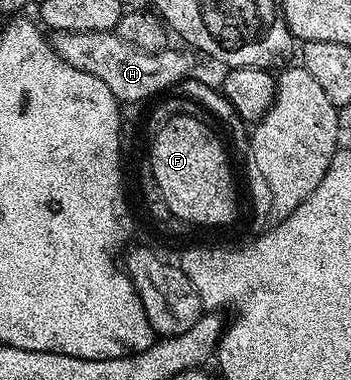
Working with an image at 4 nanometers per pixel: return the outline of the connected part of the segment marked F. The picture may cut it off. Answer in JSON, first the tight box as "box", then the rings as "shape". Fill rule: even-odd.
{"box":[147,117,237,225],"shape":[[[172,117],[166,126],[163,126],[161,130],[154,132],[152,134],[153,146],[149,149],[149,154],[147,154],[147,160],[151,165],[151,170],[153,170],[155,175],[155,183],[158,184],[158,189],[161,192],[163,199],[166,200],[167,207],[173,212],[174,218],[177,221],[186,221],[189,225],[225,225],[233,216],[237,213],[237,189],[233,186],[233,169],[229,166],[229,153],[225,150],[225,145],[223,142],[217,138],[217,133],[215,130],[209,126],[209,123],[205,121],[200,121],[194,117]]]}

